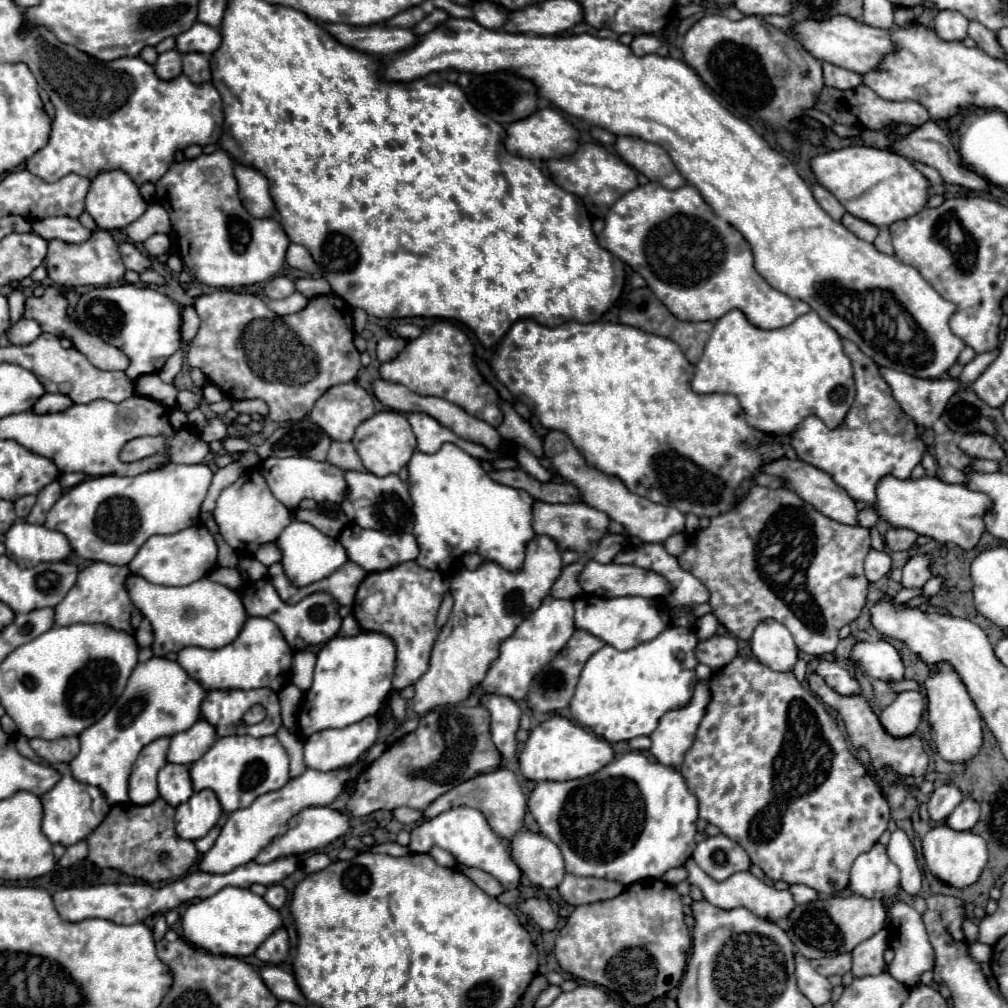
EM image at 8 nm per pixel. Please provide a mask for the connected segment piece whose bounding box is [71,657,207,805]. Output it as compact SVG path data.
M151 657L149 661L139 663L133 669L127 689L119 701L101 721L79 735L81 751L71 761L73 777L81 783L99 787L105 793L109 805L127 803L127 779L135 757L139 757L141 749L151 741L187 731L201 717L199 705L203 703L203 697L207 697L207 691L195 679L187 677L185 669L177 661Z

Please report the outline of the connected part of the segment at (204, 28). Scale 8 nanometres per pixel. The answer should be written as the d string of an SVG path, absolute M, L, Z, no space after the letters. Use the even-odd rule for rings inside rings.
M199 21L189 31L181 33L177 37L177 49L181 53L197 51L197 53L211 55L211 53L215 53L215 49L219 49L219 45L221 45L219 29L209 27L205 23L199 23Z

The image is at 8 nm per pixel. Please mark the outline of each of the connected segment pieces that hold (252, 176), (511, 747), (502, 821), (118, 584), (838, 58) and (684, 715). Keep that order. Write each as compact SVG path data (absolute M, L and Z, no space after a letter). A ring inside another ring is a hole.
M233 165L233 169L243 207L253 217L273 217L273 201L269 195L267 177L263 177L263 173L255 173L255 169L247 169L247 165Z
M483 695L481 705L491 715L489 729L495 747L503 757L507 759L515 757L515 749L517 749L515 733L519 729L519 717L521 717L519 705L513 699L501 695Z
M499 767L495 773L483 773L479 777L473 777L471 781L465 781L463 785L457 785L455 789L447 791L443 797L435 799L427 811L425 811L425 819L431 819L447 809L453 807L459 807L459 805L467 805L467 807L473 807L473 809L479 809L487 823L491 825L491 829L505 837L505 839L511 839L521 827L523 827L523 817L525 817L525 809L527 809L527 797L523 795L521 791L521 785L515 777L513 771L505 769L505 767Z
M93 563L87 569L79 573L79 579L75 587L67 593L67 597L55 607L55 625L75 625L75 623L99 623L107 625L111 629L135 633L139 627L143 615L129 599L129 593L125 589L125 581L131 575L129 567L109 565L109 563Z
M835 15L827 21L799 21L791 25L789 31L801 45L819 61L833 63L837 67L855 71L855 73L867 73L875 69L881 61L881 57L889 51L893 51L893 43L889 39L889 33L885 29L869 27L861 21L855 21L851 17Z
M699 681L695 685L691 701L685 707L667 711L659 719L659 727L651 733L651 753L659 763L673 765L679 769L685 751L693 745L695 731L705 715L709 699L711 695L707 681Z

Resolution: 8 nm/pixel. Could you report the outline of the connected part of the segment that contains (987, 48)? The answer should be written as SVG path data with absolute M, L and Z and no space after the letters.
M969 21L969 37L977 43L979 49L983 49L989 57L995 57L995 59L1001 59L1001 61L1007 61L1007 53L1003 51L1003 47L999 45L999 39L993 31L985 29L981 23L977 21Z

